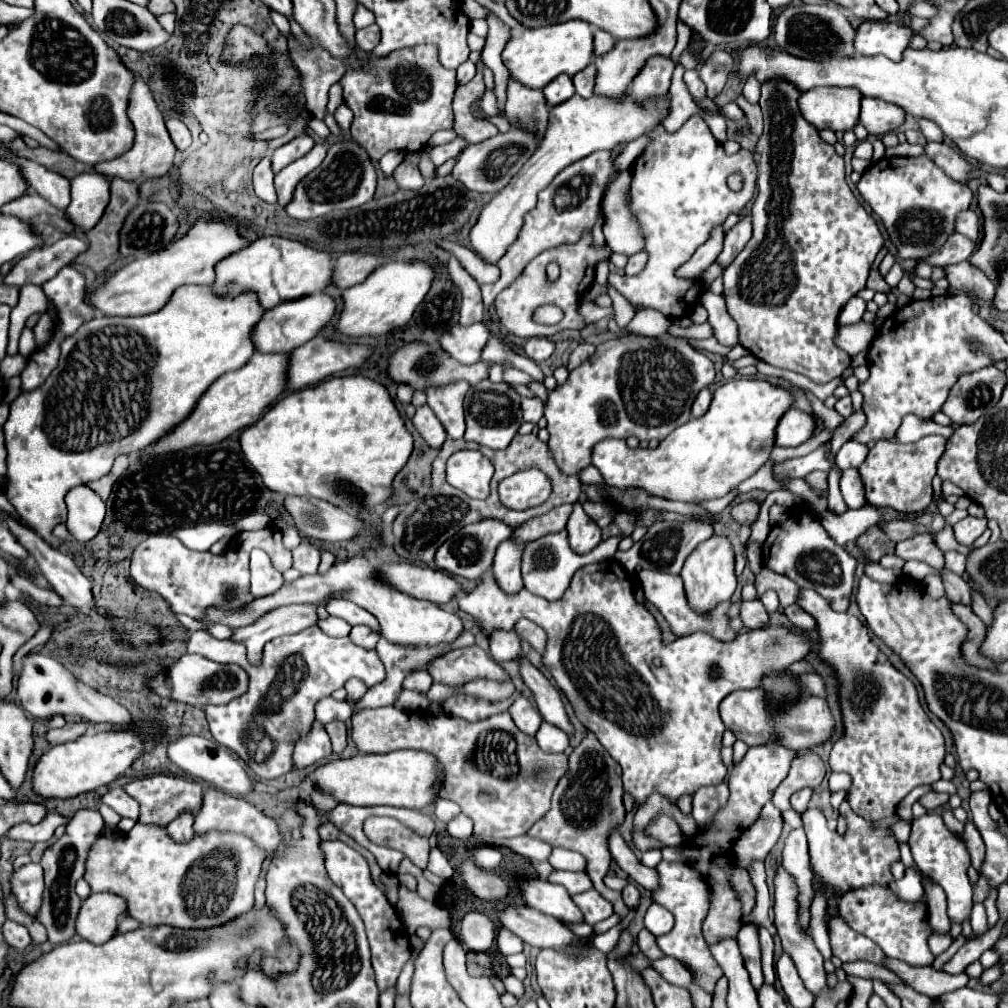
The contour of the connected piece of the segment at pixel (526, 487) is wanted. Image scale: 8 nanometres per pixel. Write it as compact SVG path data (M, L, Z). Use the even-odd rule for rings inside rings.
M539 469L519 471L499 483L499 497L511 509L541 505L551 495L551 483Z

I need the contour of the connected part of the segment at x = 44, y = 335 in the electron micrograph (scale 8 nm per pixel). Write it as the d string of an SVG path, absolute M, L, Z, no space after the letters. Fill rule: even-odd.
M43 313L41 315L41 319L39 319L39 323L35 325L35 341L37 341L37 345L43 345L45 343L45 339L49 339L49 335L51 335L51 329L53 327L53 319L47 315L47 313Z

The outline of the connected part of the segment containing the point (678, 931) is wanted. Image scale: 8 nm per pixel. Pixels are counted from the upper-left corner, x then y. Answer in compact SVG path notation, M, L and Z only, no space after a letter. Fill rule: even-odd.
M661 861L657 865L657 875L661 877L661 889L653 891L651 897L655 903L659 903L667 911L671 911L675 917L675 927L667 935L659 937L657 945L661 947L663 953L673 955L679 961L685 961L697 973L695 983L701 985L707 993L713 993L715 983L723 973L721 973L721 967L713 959L711 951L701 935L701 923L703 923L707 909L709 909L709 887L705 885L703 877L699 877L699 873L689 869L689 865L685 865L685 863Z

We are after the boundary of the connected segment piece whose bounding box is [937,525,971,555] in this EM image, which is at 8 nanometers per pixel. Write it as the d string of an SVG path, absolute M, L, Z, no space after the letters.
M945 525L945 529L937 533L937 547L939 547L941 551L959 551L959 553L963 553L963 555L969 555L969 551L971 551L971 547L959 545L959 543L955 541L953 529L951 529L949 525Z

